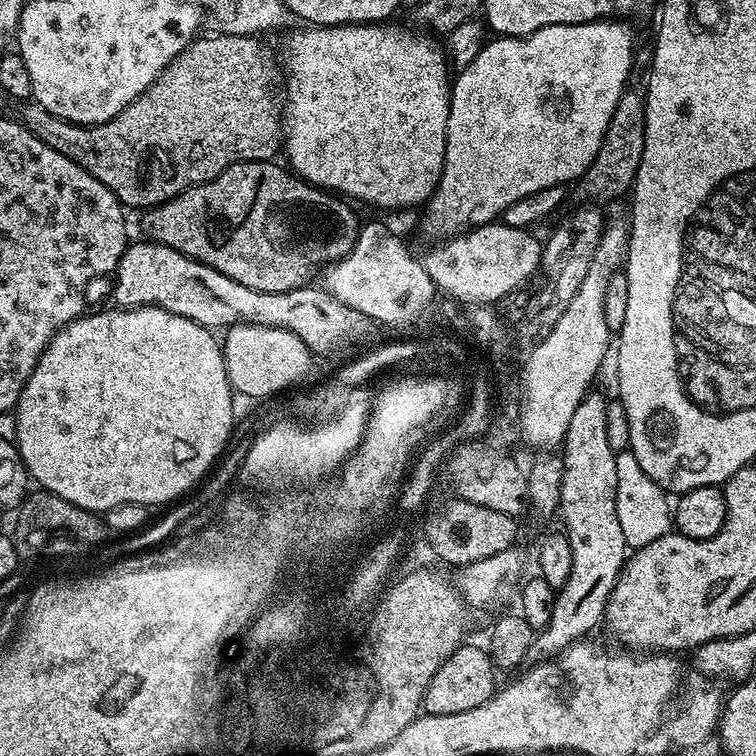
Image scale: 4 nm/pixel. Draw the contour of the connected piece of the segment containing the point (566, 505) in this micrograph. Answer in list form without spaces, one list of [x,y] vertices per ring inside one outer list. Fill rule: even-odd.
[[[589,391],[578,410],[574,410],[574,418],[570,418],[570,426],[564,435],[564,474],[558,512],[559,515],[564,515],[564,524],[568,527],[566,535],[574,566],[570,566],[570,578],[566,580],[566,586],[562,586],[556,593],[550,626],[535,633],[534,652],[540,658],[559,656],[577,640],[595,633],[592,631],[601,627],[616,579],[630,555],[622,526],[618,522],[617,452],[606,438],[606,410],[609,401],[604,400],[603,394],[596,391]]]

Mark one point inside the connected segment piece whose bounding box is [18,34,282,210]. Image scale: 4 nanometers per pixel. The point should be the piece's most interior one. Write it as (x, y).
(215, 105)

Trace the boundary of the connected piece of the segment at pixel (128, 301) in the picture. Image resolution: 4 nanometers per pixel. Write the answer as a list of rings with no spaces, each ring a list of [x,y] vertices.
[[[144,238],[141,244],[129,243],[128,249],[122,254],[122,258],[116,266],[114,279],[116,281],[112,284],[112,296],[116,300],[113,301],[121,308],[170,310],[170,314],[190,318],[190,322],[198,322],[202,327],[213,330],[222,330],[233,324],[262,324],[285,328],[298,334],[298,338],[302,338],[302,342],[306,342],[306,346],[316,358],[320,358],[320,356],[347,357],[352,352],[351,348],[355,344],[362,343],[367,338],[368,331],[374,328],[373,321],[361,314],[357,308],[351,308],[338,302],[321,287],[305,286],[289,292],[250,290],[246,286],[242,286],[242,282],[234,282],[234,278],[226,278],[226,274],[214,270],[210,265],[190,258],[165,244],[157,244],[148,238]]]

